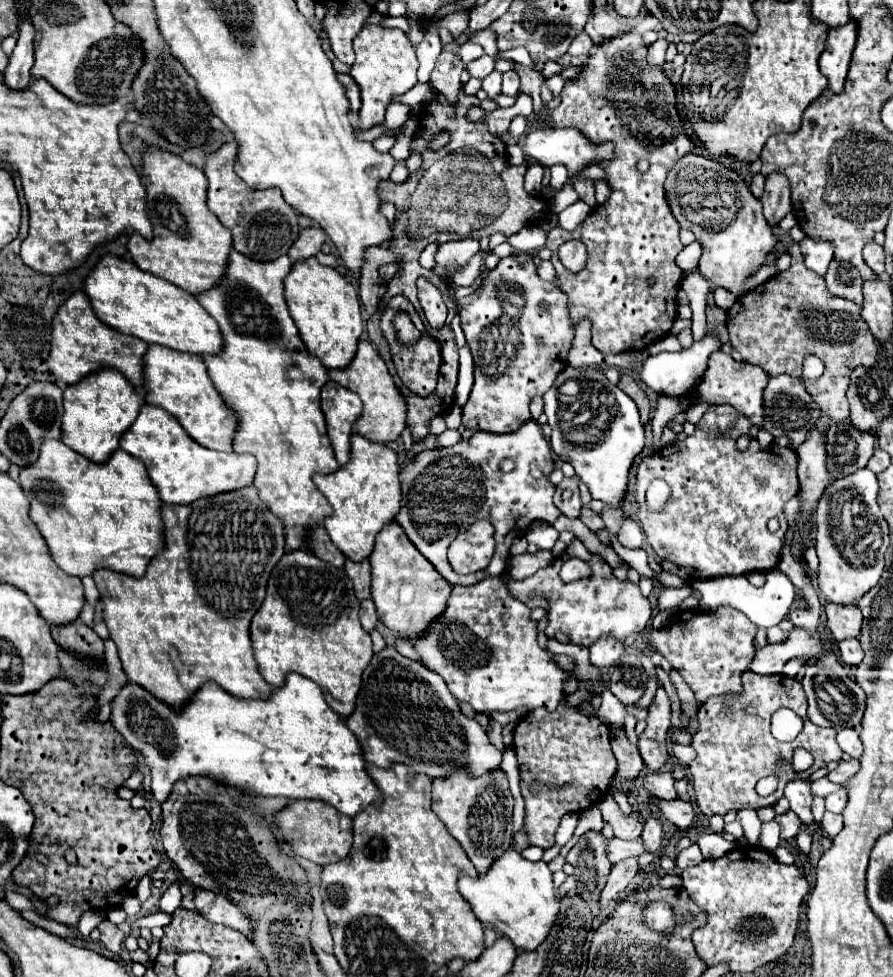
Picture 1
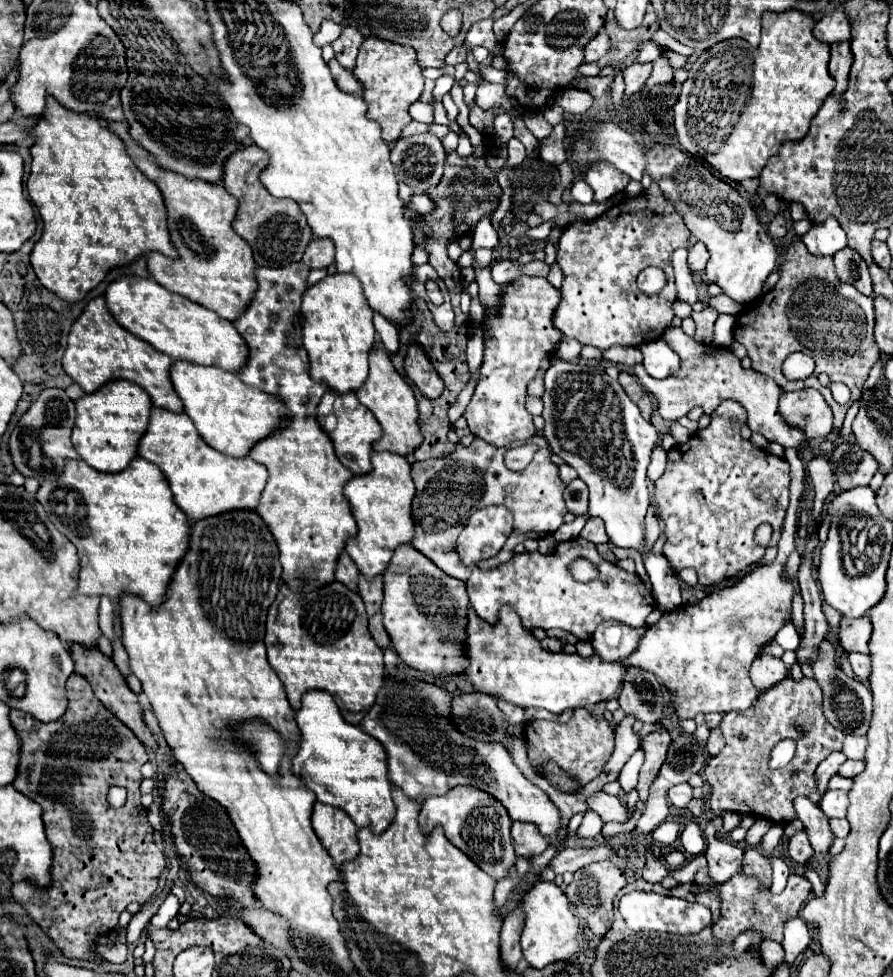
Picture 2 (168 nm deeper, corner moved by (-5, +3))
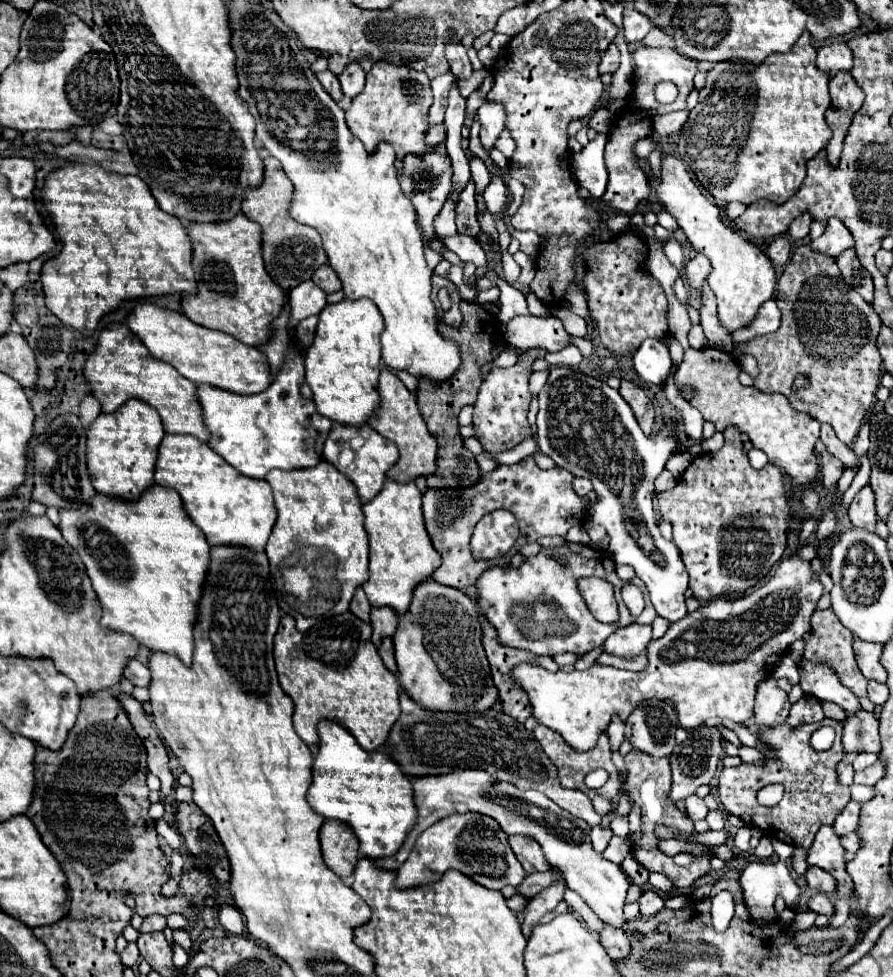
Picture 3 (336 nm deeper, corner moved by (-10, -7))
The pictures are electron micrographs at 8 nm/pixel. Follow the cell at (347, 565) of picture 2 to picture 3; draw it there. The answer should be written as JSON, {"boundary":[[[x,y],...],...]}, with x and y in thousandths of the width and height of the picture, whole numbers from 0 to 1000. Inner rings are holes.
{"boundary":[[[400,602],[400,604],[398,604],[398,610],[395,610],[395,614],[393,614],[393,626],[395,626],[398,631],[402,631],[404,635],[413,637],[413,624],[415,624],[415,618],[413,618],[406,602]]]}

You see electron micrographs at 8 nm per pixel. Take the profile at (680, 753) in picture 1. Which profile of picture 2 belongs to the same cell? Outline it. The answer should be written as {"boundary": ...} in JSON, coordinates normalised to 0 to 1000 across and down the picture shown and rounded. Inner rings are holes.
{"boundary":[[[797,745],[795,755],[793,755],[793,759],[791,759],[791,766],[795,768],[797,774],[802,774],[802,772],[811,766],[811,753],[809,753],[809,749],[806,749],[804,745]]]}

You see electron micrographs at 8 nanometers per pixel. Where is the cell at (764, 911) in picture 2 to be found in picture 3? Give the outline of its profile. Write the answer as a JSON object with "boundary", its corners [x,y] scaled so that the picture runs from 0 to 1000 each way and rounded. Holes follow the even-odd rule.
{"boundary":[[[913,915],[910,919],[906,919],[904,929],[915,933],[915,936],[926,936],[926,938],[933,938],[933,933],[935,933],[931,921],[926,917],[922,917],[922,915]]]}

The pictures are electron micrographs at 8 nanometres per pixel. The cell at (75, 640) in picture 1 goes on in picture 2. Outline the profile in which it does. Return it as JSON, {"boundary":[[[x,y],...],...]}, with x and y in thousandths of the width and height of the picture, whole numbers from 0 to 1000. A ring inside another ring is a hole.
{"boundary":[[[81,661],[78,669],[83,673],[85,688],[101,698],[108,714],[112,714],[112,719],[116,719],[116,723],[121,723],[121,727],[125,727],[125,731],[130,731],[130,735],[134,735],[146,747],[150,747],[150,751],[161,759],[161,764],[166,764],[170,770],[175,770],[177,762],[175,762],[172,751],[168,749],[168,745],[163,743],[163,739],[159,735],[159,725],[155,721],[155,712],[143,704],[141,694],[132,688],[128,678],[123,673],[119,673],[112,665],[90,665],[90,661]]]}

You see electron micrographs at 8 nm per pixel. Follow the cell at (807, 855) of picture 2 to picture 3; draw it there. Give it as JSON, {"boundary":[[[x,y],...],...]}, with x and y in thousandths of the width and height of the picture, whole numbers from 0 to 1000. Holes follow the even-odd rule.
{"boundary":[[[906,886],[904,893],[901,893],[901,899],[904,899],[904,905],[913,911],[913,913],[919,913],[919,915],[931,915],[935,911],[935,901],[931,895],[926,895],[924,890],[915,888],[915,886]]]}

